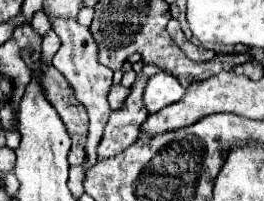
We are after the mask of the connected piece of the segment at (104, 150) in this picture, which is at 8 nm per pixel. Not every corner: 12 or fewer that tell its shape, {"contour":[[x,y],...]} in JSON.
{"contour":[[136,74],[122,110],[110,114],[98,158],[120,154],[148,118],[148,78]]}

